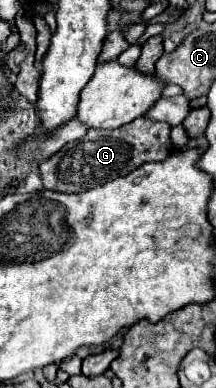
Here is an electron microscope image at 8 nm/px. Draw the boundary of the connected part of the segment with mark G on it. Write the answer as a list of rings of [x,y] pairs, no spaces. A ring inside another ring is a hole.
[[[139,117],[113,131],[89,129],[87,137],[81,137],[77,143],[61,149],[51,159],[39,165],[43,185],[45,189],[53,191],[79,193],[91,187],[99,187],[107,181],[113,181],[115,177],[127,175],[137,167],[141,167],[143,163],[165,161],[173,151],[169,131],[171,131],[169,125],[157,121],[145,121],[145,117]]]

